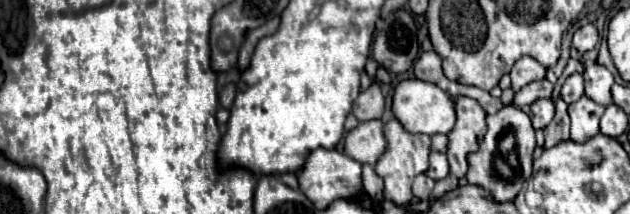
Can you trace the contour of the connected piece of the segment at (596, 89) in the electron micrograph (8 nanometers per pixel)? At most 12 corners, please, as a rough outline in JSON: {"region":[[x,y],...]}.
{"region":[[600,63],[584,69],[584,95],[610,105],[612,73]]}

